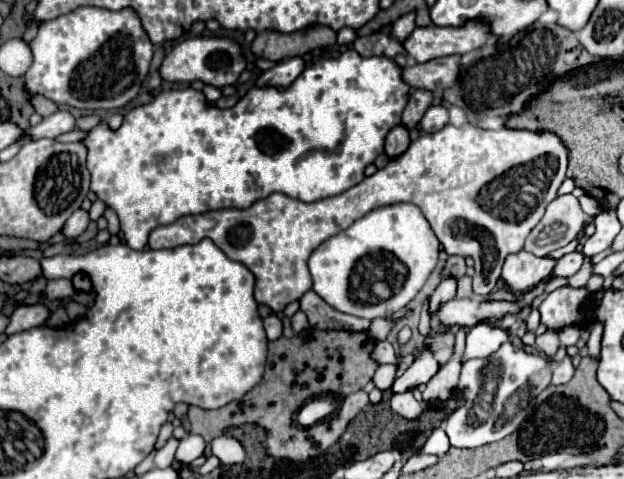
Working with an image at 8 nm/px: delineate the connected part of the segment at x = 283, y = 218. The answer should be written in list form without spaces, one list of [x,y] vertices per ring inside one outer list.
[[[447,124],[439,132],[421,134],[415,142],[409,144],[409,148],[401,156],[391,158],[385,168],[379,168],[373,176],[363,178],[359,184],[337,196],[305,204],[301,200],[275,192],[243,210],[227,208],[197,216],[183,216],[169,226],[155,228],[149,236],[149,246],[153,250],[177,248],[185,244],[197,244],[203,238],[211,238],[213,244],[219,250],[223,250],[231,260],[245,264],[253,272],[255,300],[279,312],[289,302],[299,300],[311,288],[307,258],[321,242],[347,230],[355,220],[363,218],[373,208],[397,202],[411,202],[421,208],[423,216],[435,230],[447,254],[459,254],[463,258],[471,256],[475,260],[473,292],[477,296],[487,296],[501,276],[505,256],[519,252],[523,248],[527,234],[541,220],[545,206],[557,198],[557,190],[565,180],[565,170],[567,170],[567,150],[561,144],[561,140],[551,132],[537,134],[529,130],[511,130],[511,128],[483,130],[473,124],[461,126]]]

